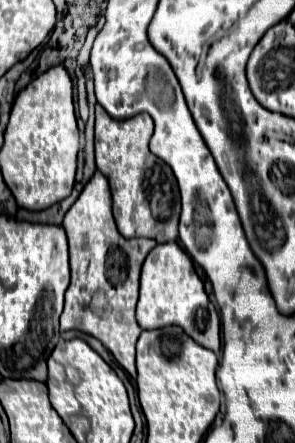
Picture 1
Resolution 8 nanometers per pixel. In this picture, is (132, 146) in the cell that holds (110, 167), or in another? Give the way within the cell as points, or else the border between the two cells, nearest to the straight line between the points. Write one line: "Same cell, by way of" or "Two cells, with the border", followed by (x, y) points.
Same cell, by way of (116, 166), (128, 156)

